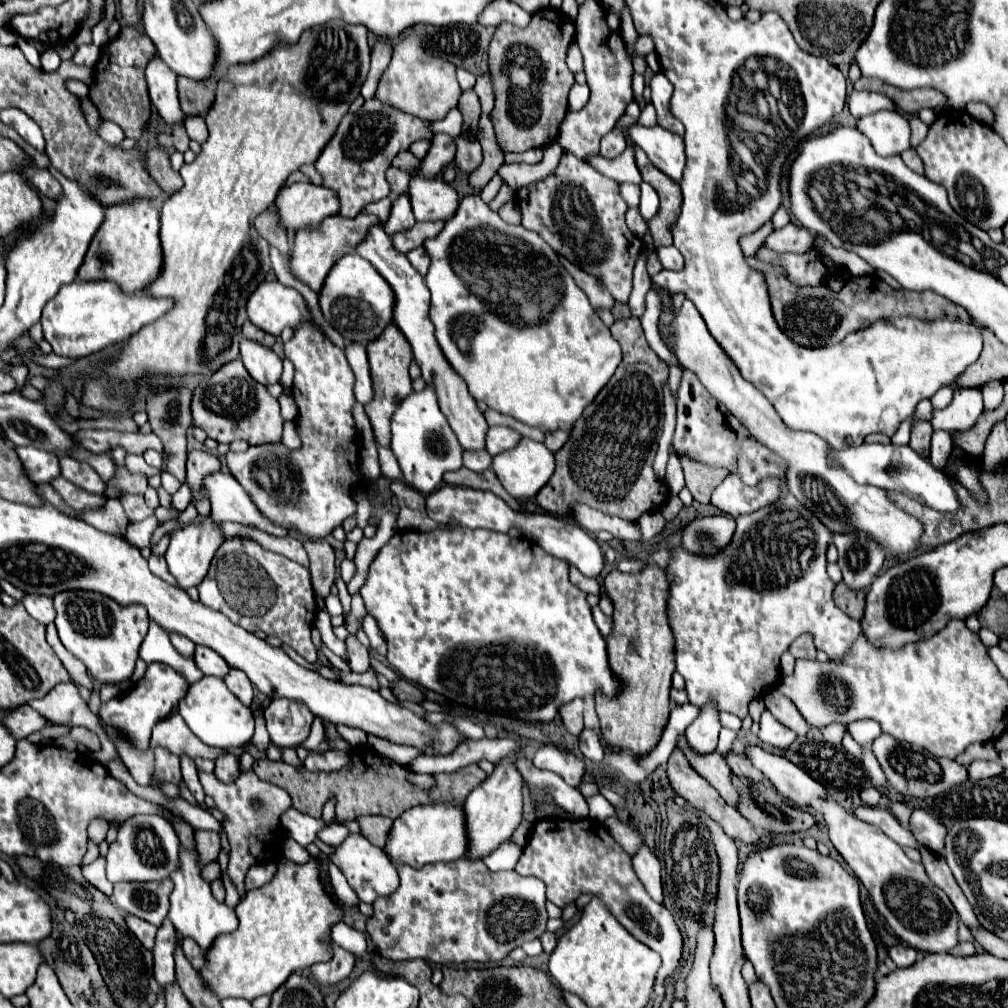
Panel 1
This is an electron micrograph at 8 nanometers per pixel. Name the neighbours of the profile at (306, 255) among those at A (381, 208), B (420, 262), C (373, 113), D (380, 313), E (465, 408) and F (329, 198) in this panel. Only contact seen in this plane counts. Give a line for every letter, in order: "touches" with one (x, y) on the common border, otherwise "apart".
A: touches (373, 215)
B: apart
C: touches (349, 217)
D: touches (332, 267)
E: touches (365, 236)
F: touches (317, 226)

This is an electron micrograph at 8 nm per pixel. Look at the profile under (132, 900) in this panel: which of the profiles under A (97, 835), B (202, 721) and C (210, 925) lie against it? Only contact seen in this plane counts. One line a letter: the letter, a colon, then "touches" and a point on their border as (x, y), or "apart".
A: apart
B: apart
C: touches (169, 896)

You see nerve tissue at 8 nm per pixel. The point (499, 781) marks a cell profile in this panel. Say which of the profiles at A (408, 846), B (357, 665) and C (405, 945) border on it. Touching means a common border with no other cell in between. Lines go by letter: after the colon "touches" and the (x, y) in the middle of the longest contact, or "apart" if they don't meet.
A: touches (466, 829)
B: apart
C: touches (473, 858)

